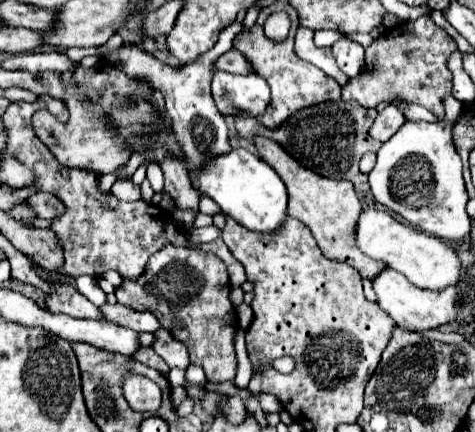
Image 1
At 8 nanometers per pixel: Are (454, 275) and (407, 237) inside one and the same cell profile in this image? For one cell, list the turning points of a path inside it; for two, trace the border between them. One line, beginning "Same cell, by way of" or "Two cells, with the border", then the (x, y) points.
Same cell, by way of (439, 273)

